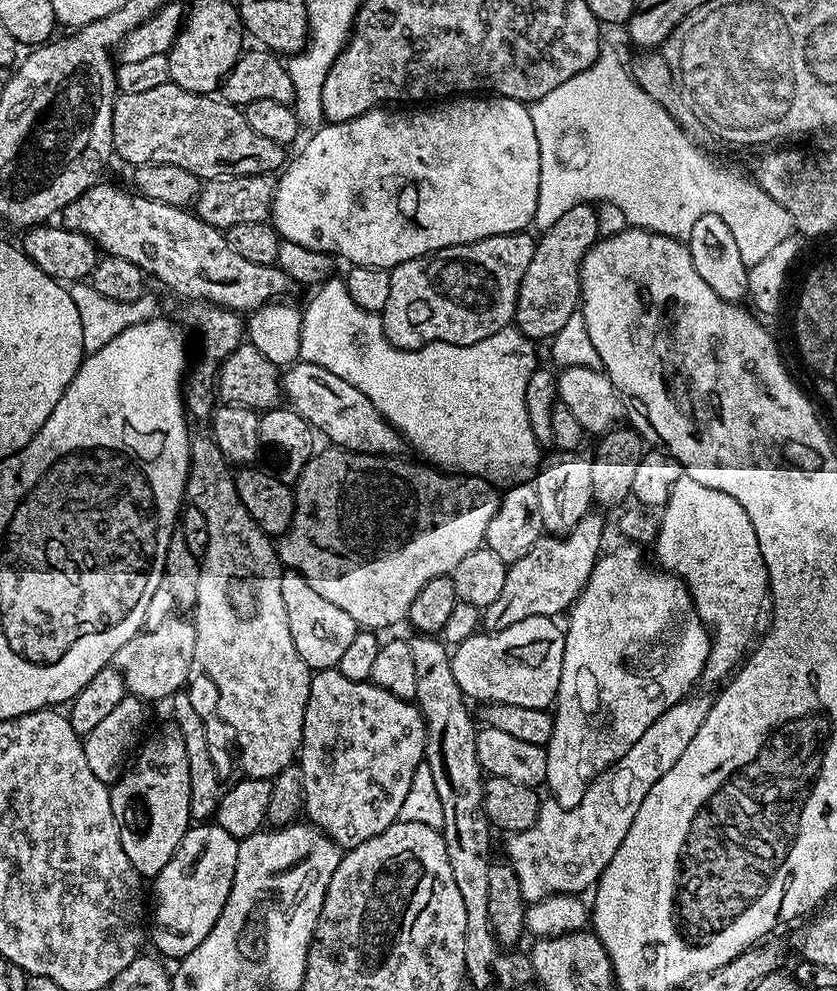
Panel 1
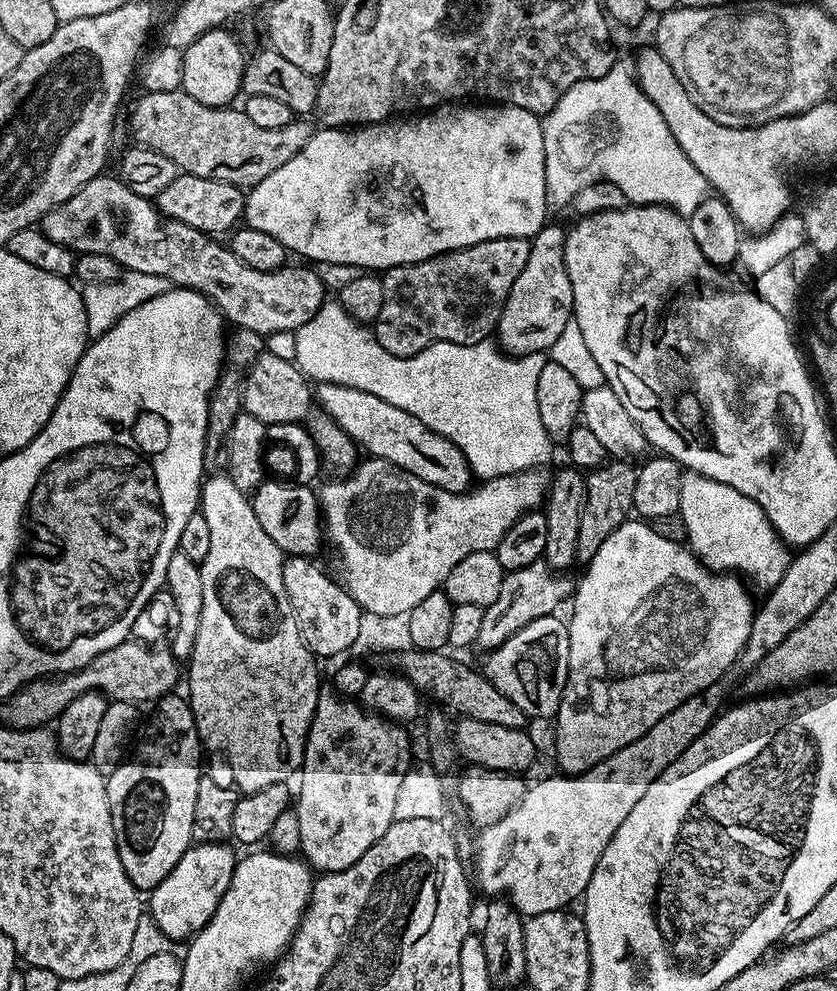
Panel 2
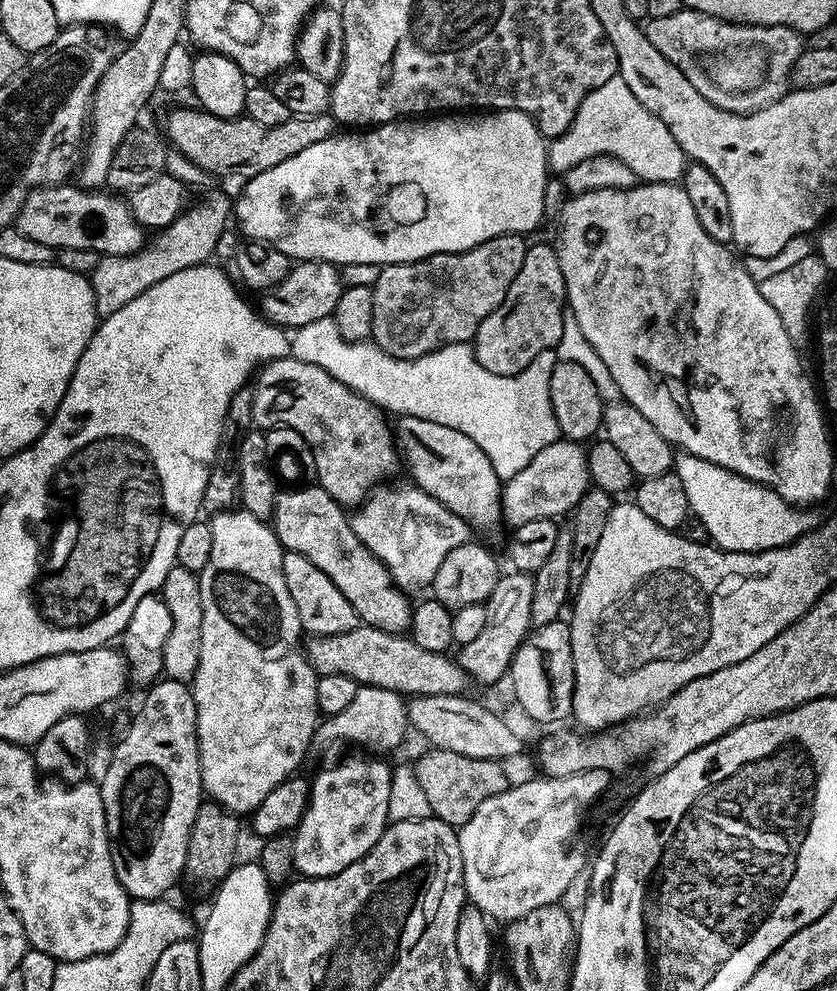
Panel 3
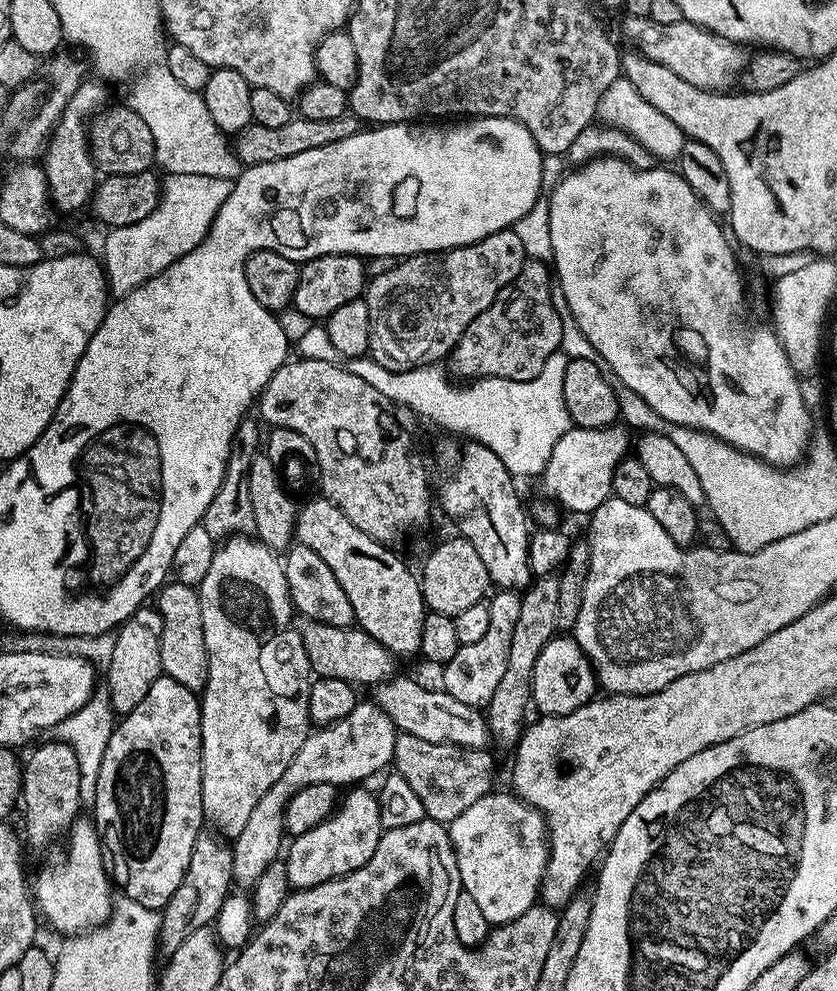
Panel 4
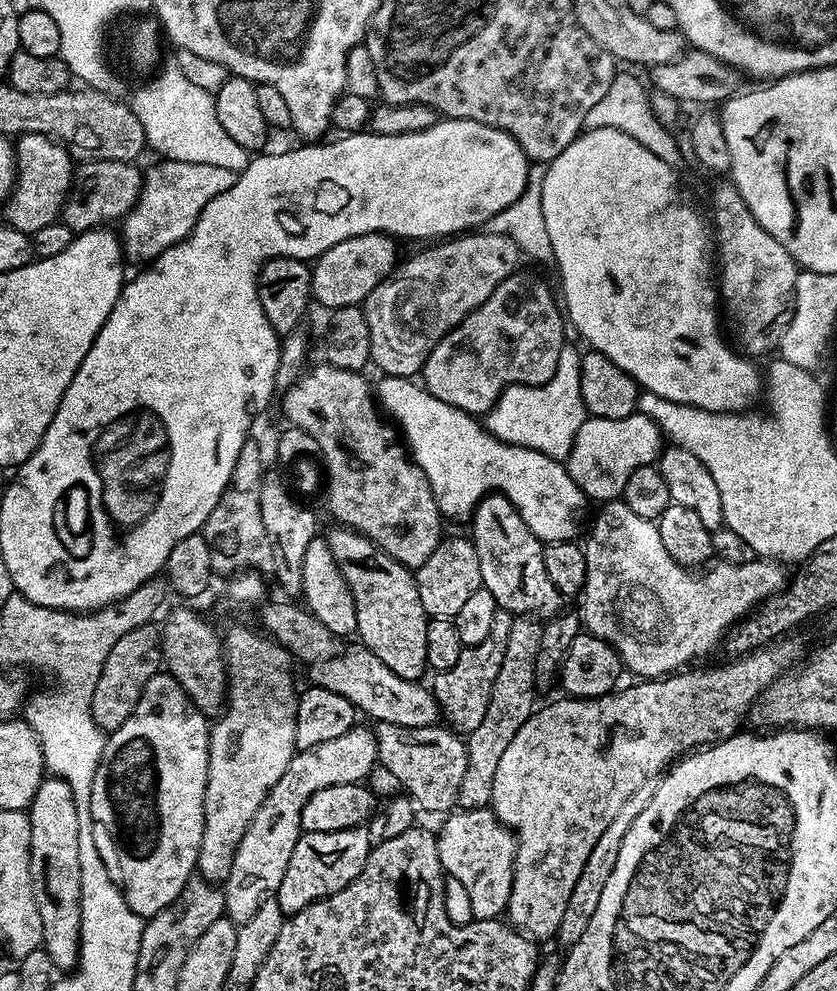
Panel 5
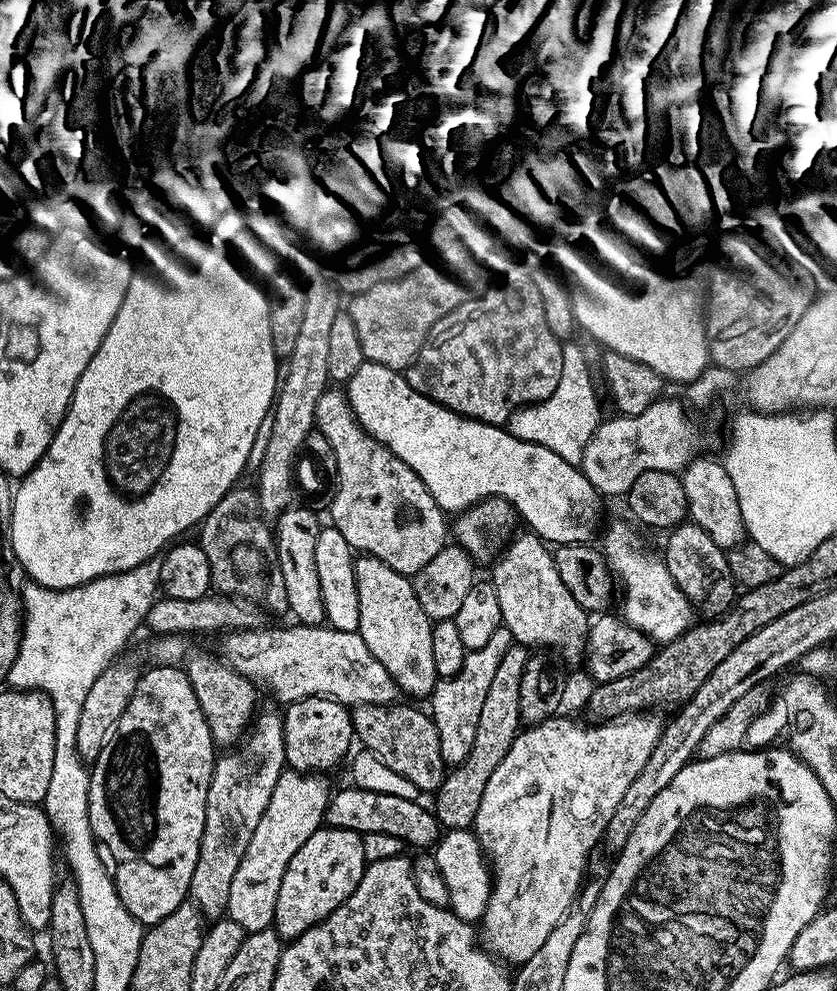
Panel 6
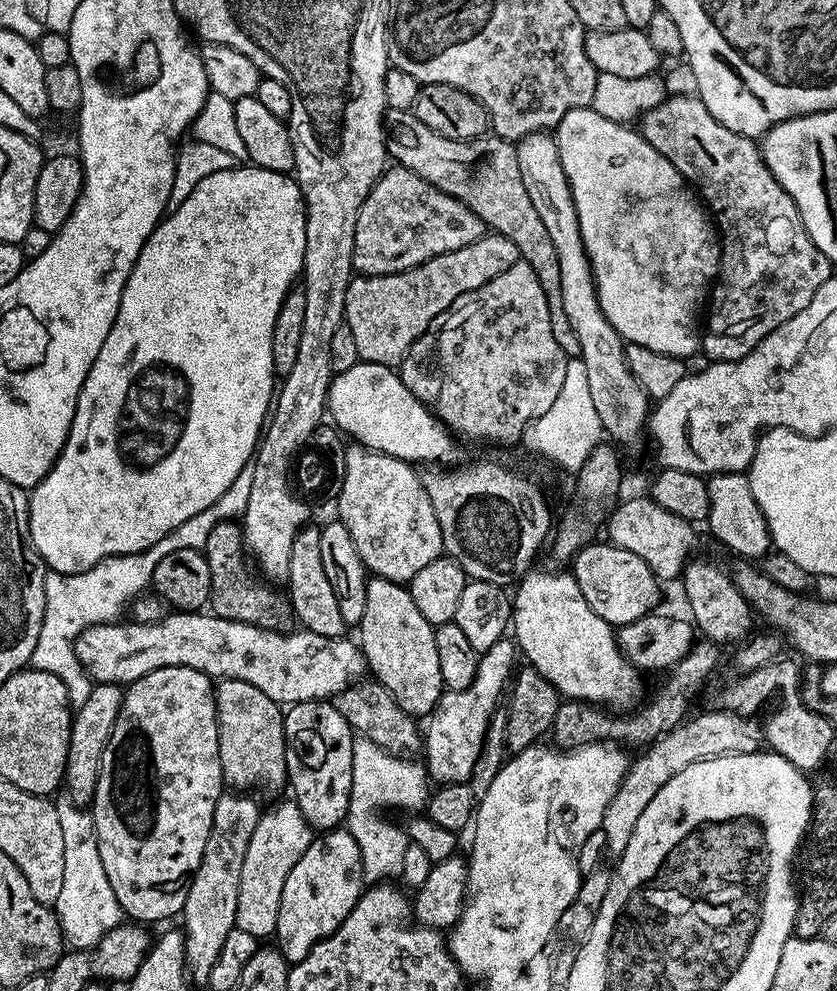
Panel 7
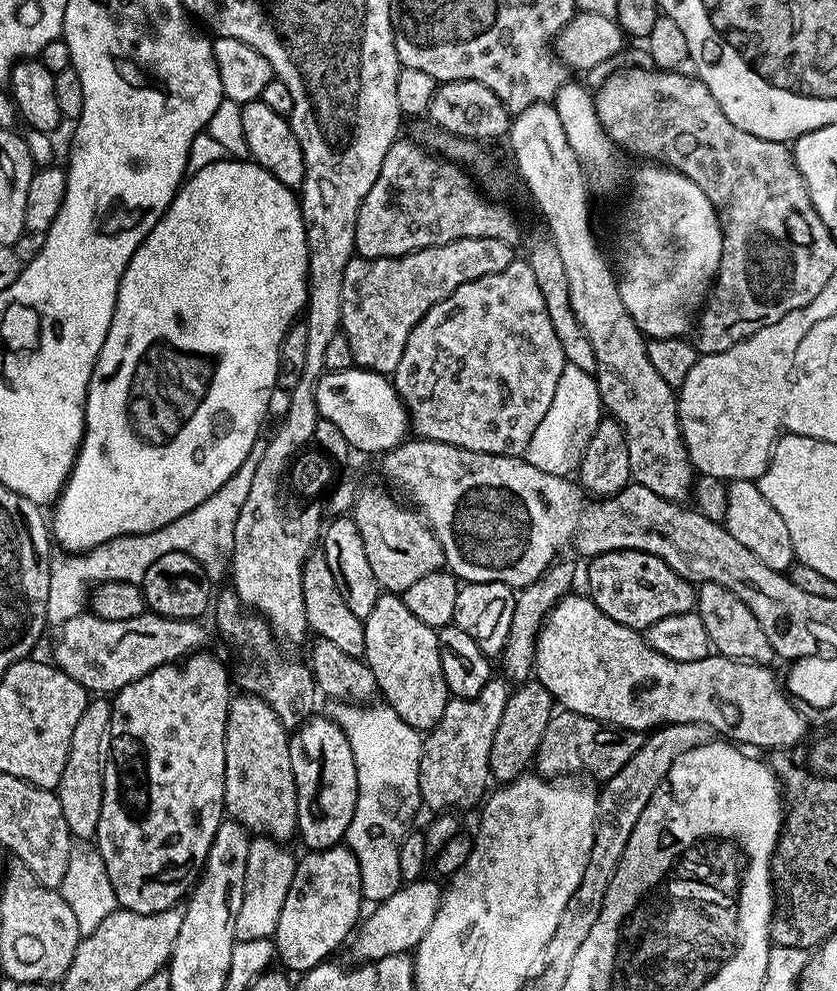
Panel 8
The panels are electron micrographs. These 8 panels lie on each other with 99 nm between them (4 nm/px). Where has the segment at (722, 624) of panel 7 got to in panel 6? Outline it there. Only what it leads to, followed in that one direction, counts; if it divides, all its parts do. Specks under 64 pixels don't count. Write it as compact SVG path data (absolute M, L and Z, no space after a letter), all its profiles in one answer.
M685 522L667 533L662 559L670 570L670 578L678 582L682 594L692 603L693 609L705 612L705 617L723 616L738 599L738 585L727 564L728 553L702 530L702 526Z

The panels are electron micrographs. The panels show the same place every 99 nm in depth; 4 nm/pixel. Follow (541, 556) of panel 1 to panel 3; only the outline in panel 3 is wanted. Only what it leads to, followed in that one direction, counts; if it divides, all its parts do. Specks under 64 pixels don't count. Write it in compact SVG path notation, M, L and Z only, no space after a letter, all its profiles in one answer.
M509 571L501 575L498 586L494 586L494 594L486 601L486 623L483 629L475 636L472 641L459 645L458 662L462 670L468 675L469 681L480 684L496 684L500 679L509 675L512 659L518 650L518 646L523 644L530 635L532 619L530 618L530 605L534 603L534 582L532 576L526 572Z

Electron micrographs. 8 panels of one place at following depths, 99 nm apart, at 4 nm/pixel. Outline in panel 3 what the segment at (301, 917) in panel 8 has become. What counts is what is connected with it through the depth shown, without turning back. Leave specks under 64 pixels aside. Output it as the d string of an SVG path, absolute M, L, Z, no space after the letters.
M376 754L348 756L324 768L310 780L308 808L291 837L296 872L301 877L333 876L358 862L382 838L388 827L391 763Z

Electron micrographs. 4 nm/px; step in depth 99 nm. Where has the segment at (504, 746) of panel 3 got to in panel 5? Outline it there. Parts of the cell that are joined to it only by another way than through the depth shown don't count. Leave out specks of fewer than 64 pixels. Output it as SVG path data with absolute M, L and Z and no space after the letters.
M355 646L349 652L337 651L329 660L321 664L311 665L311 683L317 688L334 690L334 694L342 694L342 698L350 701L357 710L364 712L372 722L394 722L398 726L430 726L437 723L438 705L423 683L398 678L382 658L378 658L370 649Z

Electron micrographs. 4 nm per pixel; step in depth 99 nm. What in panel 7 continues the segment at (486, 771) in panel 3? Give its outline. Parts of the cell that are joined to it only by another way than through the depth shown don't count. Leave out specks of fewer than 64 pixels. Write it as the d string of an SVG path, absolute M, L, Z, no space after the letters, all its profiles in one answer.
M357 682L349 684L346 690L342 690L334 698L334 703L338 714L346 718L346 722L352 728L353 733L359 734L363 739L376 743L385 752L393 756L403 758L415 757L422 748L422 728L413 717L394 702L390 690L386 690L382 685L369 682Z

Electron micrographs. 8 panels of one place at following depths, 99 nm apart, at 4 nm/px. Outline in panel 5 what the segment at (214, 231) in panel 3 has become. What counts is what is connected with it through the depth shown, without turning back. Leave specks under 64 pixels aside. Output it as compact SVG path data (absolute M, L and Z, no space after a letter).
M161 159L159 163L144 172L144 188L140 191L140 198L132 211L122 221L124 254L131 263L133 260L134 263L140 264L136 266L147 265L162 255L167 248L172 248L175 244L181 244L194 230L204 207L214 198L218 198L218 194L230 190L230 186L234 186L238 175L237 169L209 166L200 164L196 160Z

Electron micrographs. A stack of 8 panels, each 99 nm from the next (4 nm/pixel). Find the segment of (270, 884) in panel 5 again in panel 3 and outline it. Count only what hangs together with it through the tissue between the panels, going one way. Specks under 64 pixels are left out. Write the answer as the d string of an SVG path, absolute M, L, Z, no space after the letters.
M361 686L346 710L319 721L314 740L317 745L357 744L360 747L357 749L367 750L372 754L388 754L384 752L394 751L403 742L407 732L410 732L410 725L405 697L394 690Z

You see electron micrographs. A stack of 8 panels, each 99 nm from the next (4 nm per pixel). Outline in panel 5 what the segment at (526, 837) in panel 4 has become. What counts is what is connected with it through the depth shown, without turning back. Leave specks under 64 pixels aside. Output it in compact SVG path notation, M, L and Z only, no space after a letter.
M491 807L456 810L445 820L448 821L436 836L438 858L445 873L466 886L473 920L497 919L507 909L512 893L516 861L516 838L512 829L497 820Z

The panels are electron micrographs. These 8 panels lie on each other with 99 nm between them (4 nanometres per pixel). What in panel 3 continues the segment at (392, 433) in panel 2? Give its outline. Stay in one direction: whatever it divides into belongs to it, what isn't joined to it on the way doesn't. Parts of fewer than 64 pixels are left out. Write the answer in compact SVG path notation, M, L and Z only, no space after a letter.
M413 416L399 417L394 424L394 435L403 467L412 475L409 476L411 483L430 494L430 498L442 502L446 510L458 514L469 529L501 527L502 481L478 442L466 438L466 434L454 430L454 426L441 426L438 422L426 422L426 418Z

